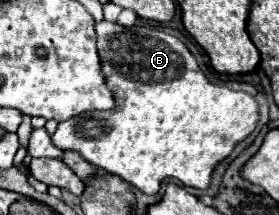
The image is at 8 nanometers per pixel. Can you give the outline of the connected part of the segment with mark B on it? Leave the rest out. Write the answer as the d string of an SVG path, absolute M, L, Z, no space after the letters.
M106 20L96 24L96 34L102 72L108 88L116 94L118 106L108 112L82 114L80 118L60 122L52 142L62 150L80 152L94 166L120 176L124 182L136 186L144 194L158 194L164 178L174 178L184 186L206 190L216 164L228 158L234 146L254 132L258 124L256 100L246 92L212 84L200 70L186 44L172 34L146 26L124 28Z

